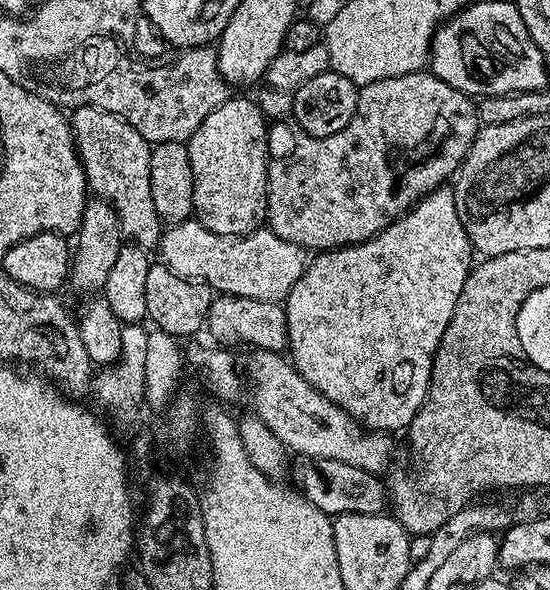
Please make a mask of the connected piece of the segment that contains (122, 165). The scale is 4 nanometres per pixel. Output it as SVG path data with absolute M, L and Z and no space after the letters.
M92 106L75 108L69 113L70 129L74 132L74 145L82 159L89 191L95 197L107 200L114 206L120 218L122 235L129 243L147 250L159 247L164 225L156 214L152 202L152 180L150 178L151 143L124 118L108 110Z

